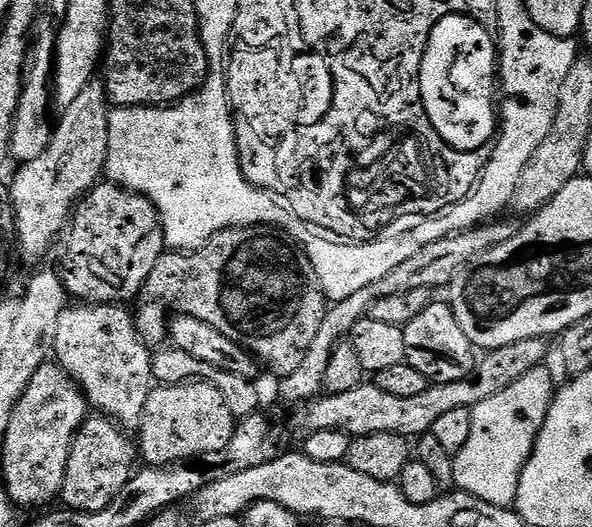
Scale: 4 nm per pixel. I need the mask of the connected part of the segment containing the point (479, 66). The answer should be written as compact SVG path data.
M441 19L423 69L423 93L433 117L435 137L464 150L487 147L497 131L499 53L494 36L475 20Z

